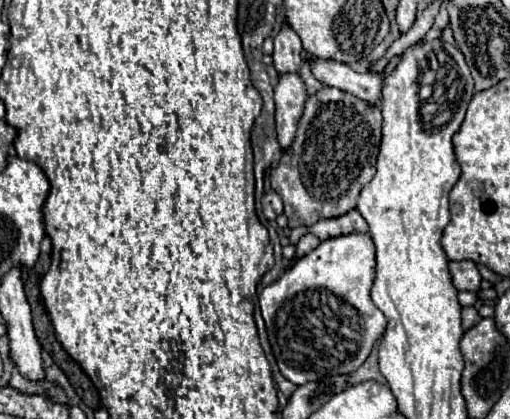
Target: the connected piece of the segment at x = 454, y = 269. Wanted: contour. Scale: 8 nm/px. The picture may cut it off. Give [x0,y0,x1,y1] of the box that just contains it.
[450,260,482,292]

